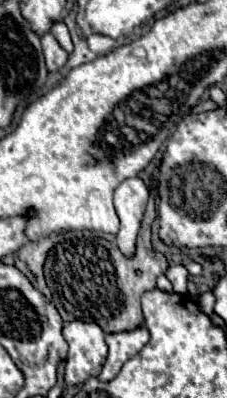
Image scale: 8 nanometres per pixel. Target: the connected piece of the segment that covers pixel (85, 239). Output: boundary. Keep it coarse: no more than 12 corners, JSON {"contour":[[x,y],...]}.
{"contour":[[151,200],[127,260],[87,230],[49,252],[45,280],[65,322],[145,324],[139,298],[167,258],[151,246]]}

